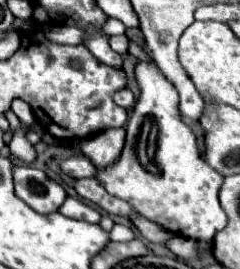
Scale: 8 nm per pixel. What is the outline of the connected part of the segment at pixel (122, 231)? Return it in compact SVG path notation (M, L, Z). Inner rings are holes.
M115 225L115 227L111 229L111 233L109 233L109 239L111 239L111 241L131 241L131 237L135 237L135 235L133 235L133 231L131 231L129 227L125 227L125 225Z

